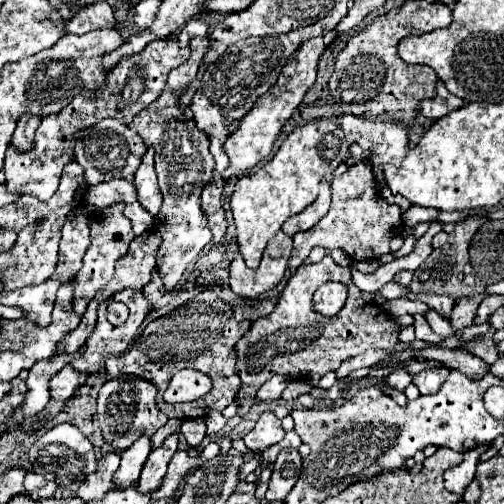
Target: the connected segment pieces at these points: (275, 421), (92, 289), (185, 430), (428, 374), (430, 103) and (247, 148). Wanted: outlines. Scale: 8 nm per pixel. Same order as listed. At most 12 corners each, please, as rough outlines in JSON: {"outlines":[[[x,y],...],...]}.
{"outlines":[[[264,412],[244,436],[250,450],[266,450],[284,438],[274,412]],[[124,206],[90,220],[84,266],[72,280],[74,314],[114,276],[136,238]],[[206,418],[184,420],[182,434],[192,448],[206,434]],[[424,368],[412,382],[420,394],[436,394],[448,368]],[[436,82],[436,94],[422,100],[418,112],[438,118],[462,108],[464,100]],[[324,38],[306,40],[222,146],[226,180],[270,154],[316,80]]]}

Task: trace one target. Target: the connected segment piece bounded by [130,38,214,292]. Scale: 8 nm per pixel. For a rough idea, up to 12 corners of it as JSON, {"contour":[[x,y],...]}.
{"contour":[[208,38],[130,122],[150,128],[164,196],[158,274],[168,292],[212,240],[200,208],[214,158],[193,119],[178,118]]}

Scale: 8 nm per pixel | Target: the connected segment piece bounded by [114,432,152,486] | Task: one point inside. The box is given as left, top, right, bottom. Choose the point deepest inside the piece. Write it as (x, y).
(133, 459)

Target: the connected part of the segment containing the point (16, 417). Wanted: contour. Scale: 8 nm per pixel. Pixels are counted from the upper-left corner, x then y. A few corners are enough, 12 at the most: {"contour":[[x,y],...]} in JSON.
{"contour":[[72,356],[36,362],[28,372],[24,402],[10,414],[4,432],[36,416],[50,400],[48,382]]}

